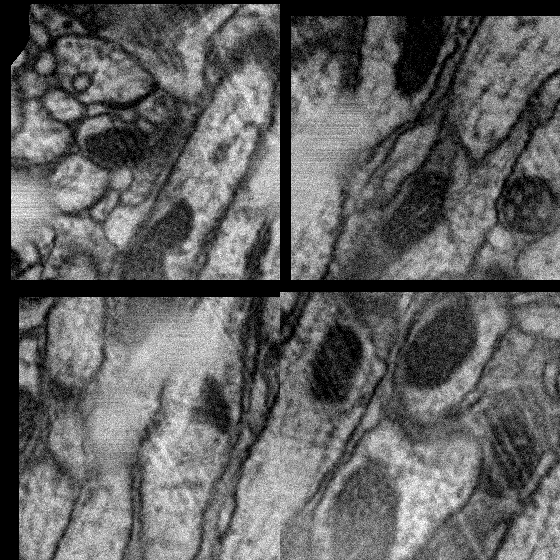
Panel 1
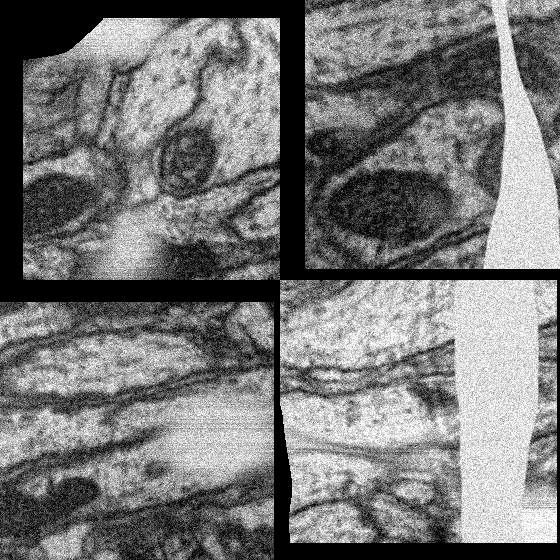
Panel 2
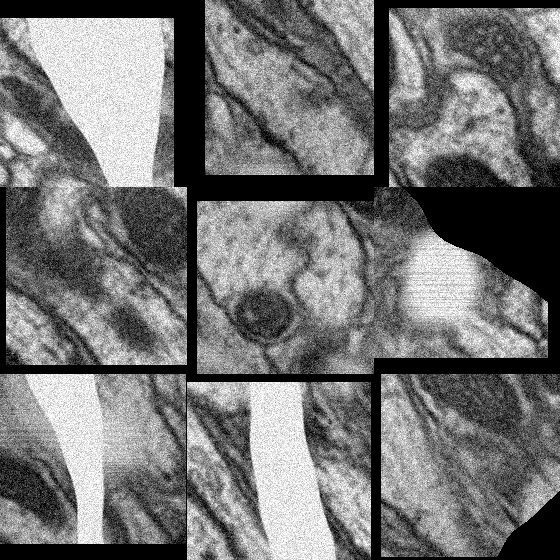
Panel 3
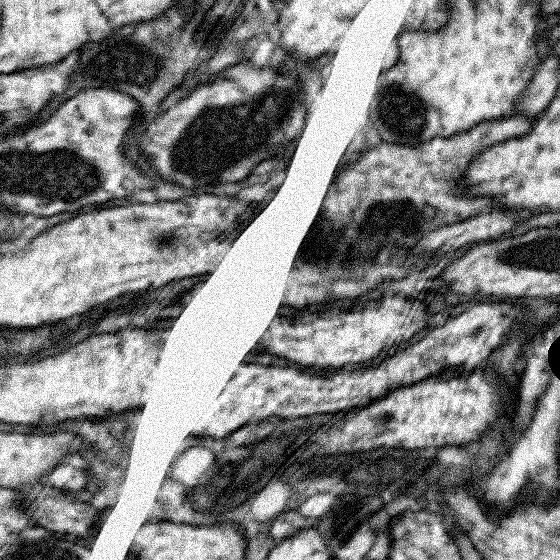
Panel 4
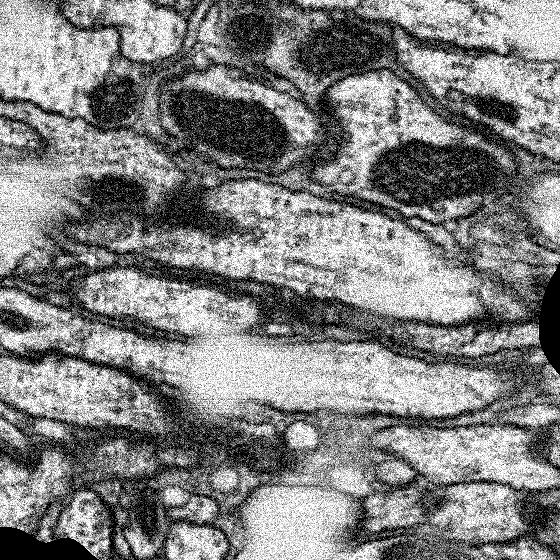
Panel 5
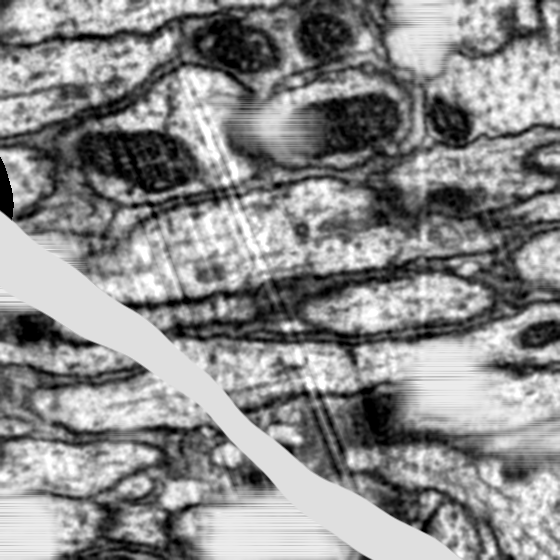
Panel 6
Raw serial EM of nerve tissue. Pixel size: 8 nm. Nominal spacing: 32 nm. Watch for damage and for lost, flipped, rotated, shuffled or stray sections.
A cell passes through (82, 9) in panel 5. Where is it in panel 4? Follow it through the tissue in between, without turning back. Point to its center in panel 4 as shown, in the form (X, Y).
(316, 24)

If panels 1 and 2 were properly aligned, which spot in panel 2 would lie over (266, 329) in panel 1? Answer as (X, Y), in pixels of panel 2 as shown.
(10, 387)

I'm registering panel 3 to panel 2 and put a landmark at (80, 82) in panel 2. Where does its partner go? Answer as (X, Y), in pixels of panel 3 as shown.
(385, 295)

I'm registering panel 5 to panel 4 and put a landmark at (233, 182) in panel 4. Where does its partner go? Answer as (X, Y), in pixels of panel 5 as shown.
(232, 167)

